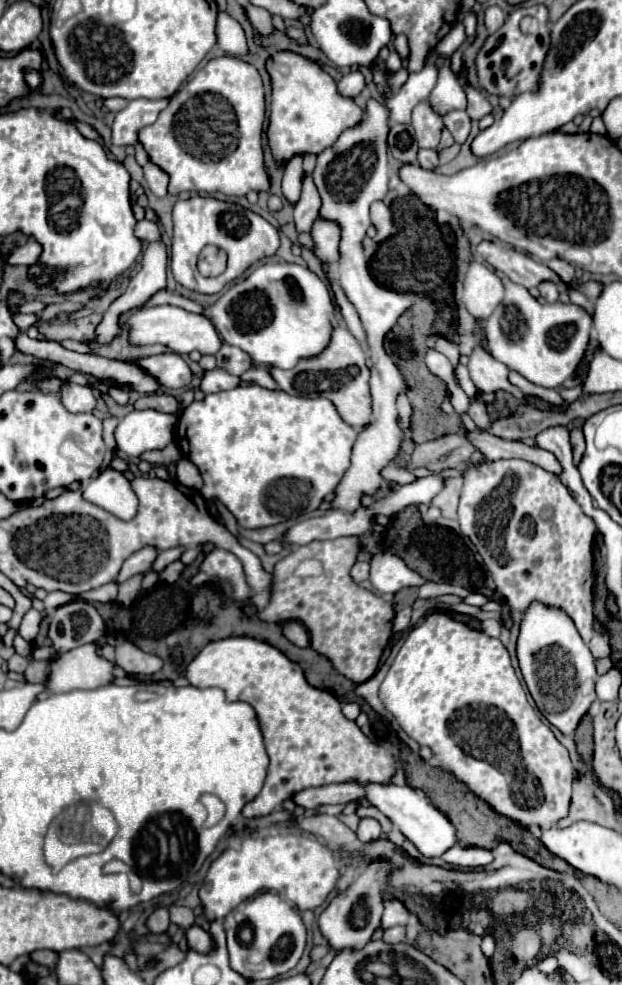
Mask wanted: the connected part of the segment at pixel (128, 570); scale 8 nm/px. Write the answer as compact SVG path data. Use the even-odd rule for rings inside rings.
M147 546L147 548L143 548L143 550L135 552L133 556L129 556L129 558L125 560L119 576L117 576L117 584L123 584L127 578L131 578L131 576L135 576L135 574L145 574L145 572L151 568L151 564L153 564L155 554L157 554L155 548L149 548L149 546Z

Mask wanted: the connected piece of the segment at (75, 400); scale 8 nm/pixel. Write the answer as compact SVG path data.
M65 384L61 390L61 402L69 412L91 412L95 408L95 396L89 386Z

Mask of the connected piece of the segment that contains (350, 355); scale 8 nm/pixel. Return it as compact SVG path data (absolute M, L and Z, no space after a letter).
M333 326L331 342L329 346L319 354L311 358L299 360L299 364L291 370L281 368L269 368L271 378L279 384L279 388L293 396L303 398L329 398L339 416L353 428L361 428L371 420L371 396L369 396L369 368L367 368L367 356L357 344L355 336L345 326Z

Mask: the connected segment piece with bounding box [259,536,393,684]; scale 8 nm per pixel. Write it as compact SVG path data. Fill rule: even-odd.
M357 536L315 540L287 554L275 564L273 584L269 588L271 600L263 610L259 610L259 620L263 622L303 622L311 636L311 648L327 656L335 670L351 678L355 684L365 682L377 672L379 658L393 626L391 604L355 584L349 574L357 554L361 552L359 542L361 538ZM307 562L317 566L317 574L301 572Z

